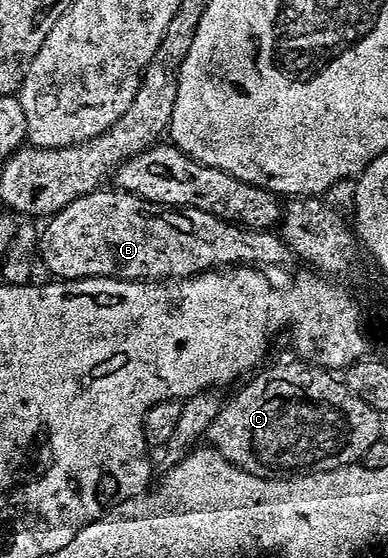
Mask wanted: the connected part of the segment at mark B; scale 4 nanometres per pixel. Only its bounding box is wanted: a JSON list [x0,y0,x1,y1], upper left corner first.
[38,188,294,280]

